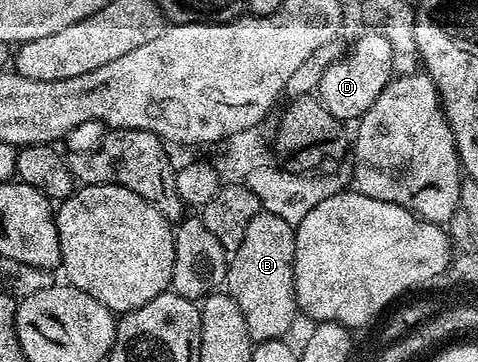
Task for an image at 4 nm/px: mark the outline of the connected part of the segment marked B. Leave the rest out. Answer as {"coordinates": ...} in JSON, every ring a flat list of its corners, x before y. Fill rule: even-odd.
{"coordinates":[[258,212,252,222,248,222,248,231,244,234,244,242,229,257,230,269,226,275,225,291,240,306,240,314,244,314,244,322,248,326,251,341,280,340,300,316,296,290,294,289,294,259,296,258,295,225,284,222,284,218,276,218,271,212]]}

